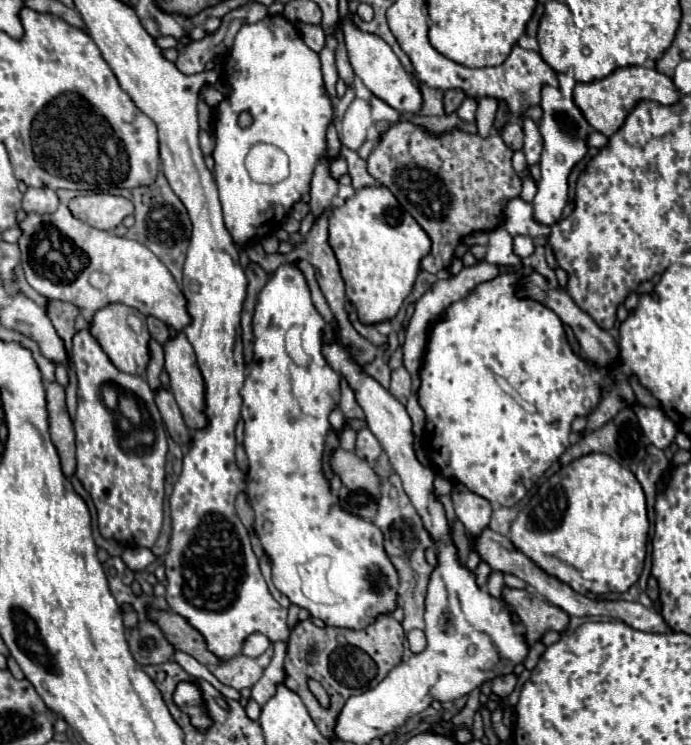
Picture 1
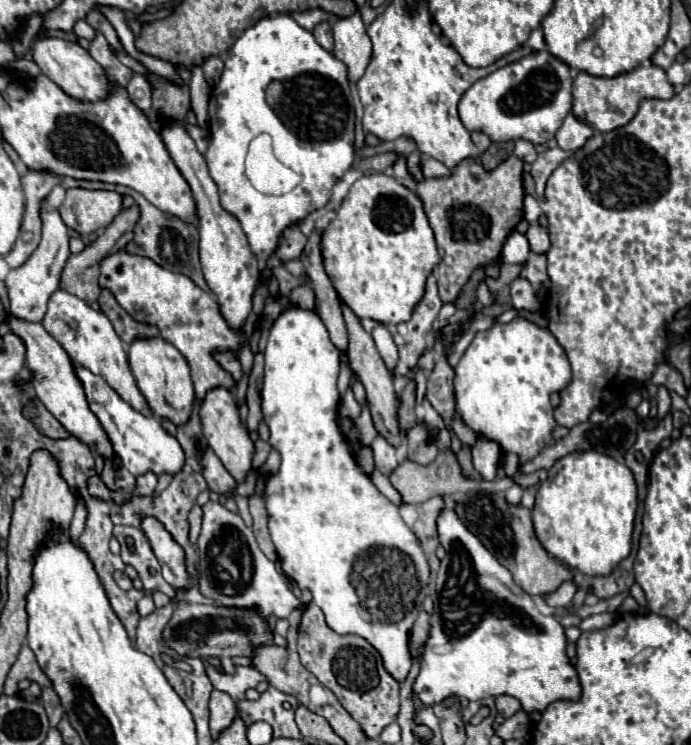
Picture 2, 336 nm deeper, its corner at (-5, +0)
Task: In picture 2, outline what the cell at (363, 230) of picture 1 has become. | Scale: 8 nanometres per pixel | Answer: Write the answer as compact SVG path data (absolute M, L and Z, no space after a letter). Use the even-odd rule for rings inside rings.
M384 173L364 175L350 187L340 209L336 211L336 219L322 233L320 247L326 275L330 277L342 303L348 305L356 317L368 317L384 325L398 325L410 319L416 303L424 295L426 277L440 263L434 233L428 225L420 197Z

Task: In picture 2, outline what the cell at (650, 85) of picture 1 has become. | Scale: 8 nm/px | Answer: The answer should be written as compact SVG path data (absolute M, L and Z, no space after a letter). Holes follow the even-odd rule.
M640 65L630 73L620 73L616 77L594 77L580 71L574 79L574 105L572 113L578 121L590 125L596 131L612 131L626 125L638 111L642 99L670 99L674 97L674 87L668 83L664 69L658 65Z

